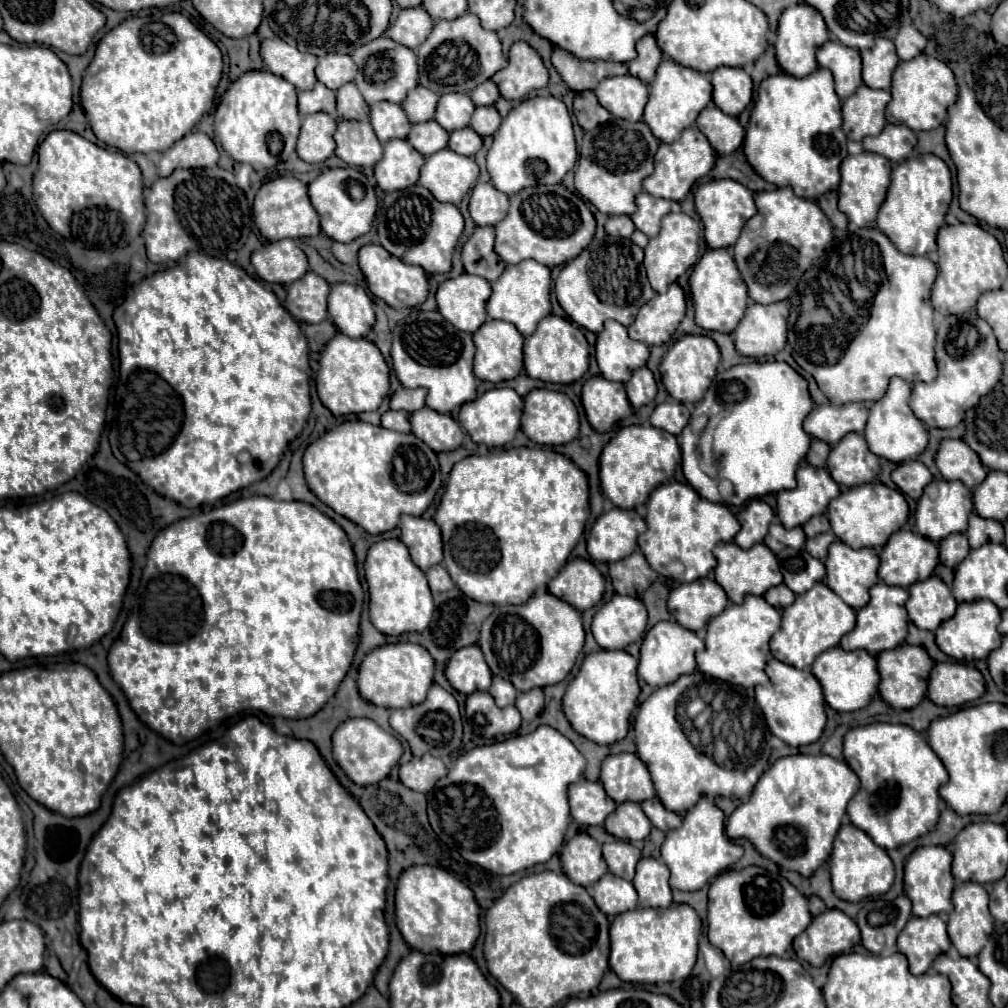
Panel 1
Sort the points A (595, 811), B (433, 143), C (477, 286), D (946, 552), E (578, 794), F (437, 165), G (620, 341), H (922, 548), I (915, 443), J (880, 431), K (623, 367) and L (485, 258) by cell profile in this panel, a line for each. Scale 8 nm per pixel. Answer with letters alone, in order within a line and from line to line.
A E
B
C
D
F
G K
H
I J
L

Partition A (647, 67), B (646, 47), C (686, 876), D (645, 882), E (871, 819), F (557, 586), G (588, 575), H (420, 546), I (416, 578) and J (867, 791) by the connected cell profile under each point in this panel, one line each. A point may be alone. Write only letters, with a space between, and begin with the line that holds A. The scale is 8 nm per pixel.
A B
C
D
E J
F G
H
I

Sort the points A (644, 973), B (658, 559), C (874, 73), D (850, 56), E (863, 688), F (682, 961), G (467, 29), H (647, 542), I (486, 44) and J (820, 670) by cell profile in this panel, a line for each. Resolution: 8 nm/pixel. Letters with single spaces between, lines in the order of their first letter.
A F
B H
C
D
E J
G I

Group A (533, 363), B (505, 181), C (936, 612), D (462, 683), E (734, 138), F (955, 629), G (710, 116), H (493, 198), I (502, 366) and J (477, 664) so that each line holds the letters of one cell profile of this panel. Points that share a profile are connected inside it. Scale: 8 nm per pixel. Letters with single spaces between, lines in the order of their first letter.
A
B
C
D J
E G
F
H
I

